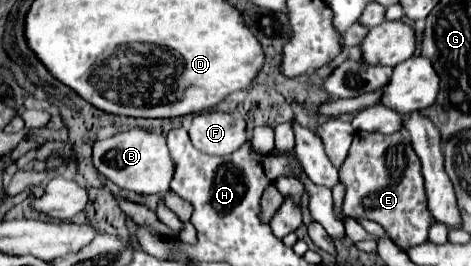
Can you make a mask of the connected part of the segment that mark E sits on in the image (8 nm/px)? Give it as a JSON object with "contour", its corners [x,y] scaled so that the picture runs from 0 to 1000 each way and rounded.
{"contour":[[[752,504],[752,534],[722,632],[722,677],[735,699],[730,797],[743,820],[781,820],[803,835],[824,895],[854,940],[909,902],[909,857],[921,835],[896,699],[892,609],[870,549],[870,511],[854,504]]]}

